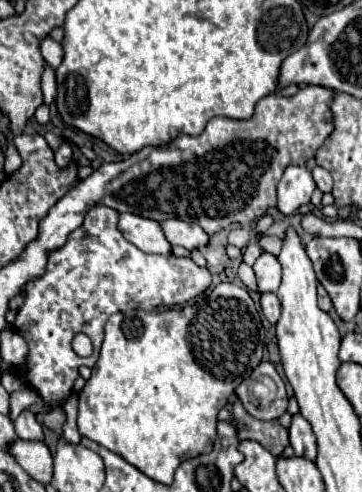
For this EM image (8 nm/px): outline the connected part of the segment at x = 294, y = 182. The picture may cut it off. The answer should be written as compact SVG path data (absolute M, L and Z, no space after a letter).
M289 166L277 186L277 210L285 216L309 204L315 190L315 180L307 168Z

